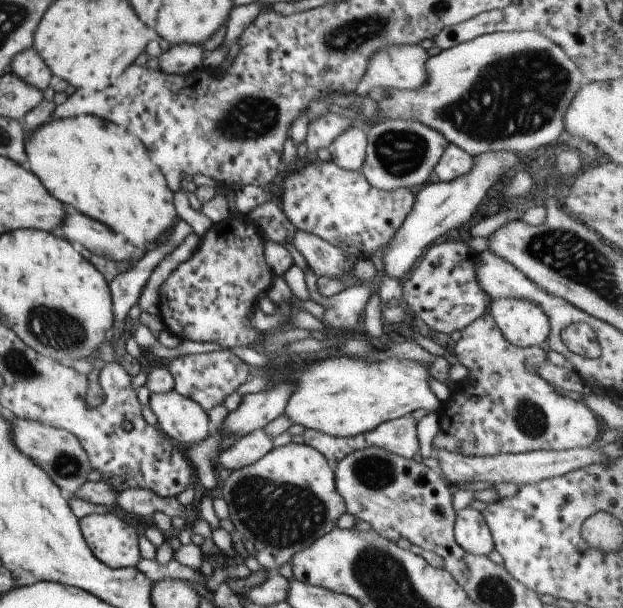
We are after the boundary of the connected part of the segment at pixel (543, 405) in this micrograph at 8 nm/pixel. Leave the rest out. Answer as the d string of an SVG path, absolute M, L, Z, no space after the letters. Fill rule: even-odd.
M487 311L460 330L460 339L449 351L455 357L454 361L464 365L466 376L440 403L439 430L431 442L432 454L444 450L465 456L497 456L526 454L538 450L586 448L600 436L603 428L593 411L581 401L560 395L550 382L534 372L534 367L548 362L546 347L540 345L521 348L510 344Z

